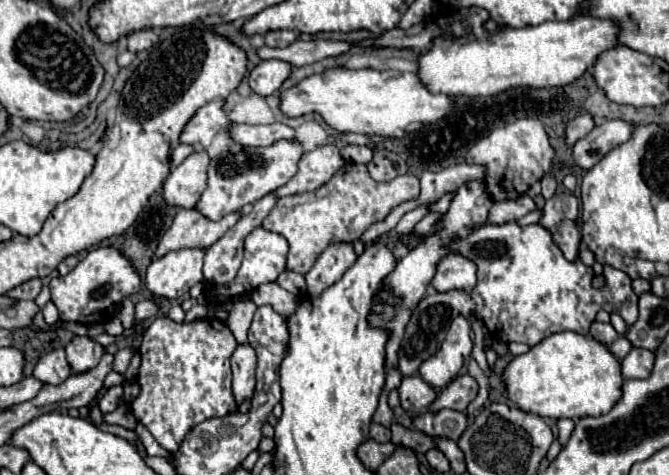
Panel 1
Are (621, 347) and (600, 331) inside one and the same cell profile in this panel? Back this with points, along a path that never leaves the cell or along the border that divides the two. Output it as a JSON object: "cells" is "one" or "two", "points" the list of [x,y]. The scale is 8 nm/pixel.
{"cells":"two","points":[[608,346],[614,343],[614,341],[616,341],[616,339],[618,339],[619,336]]}

